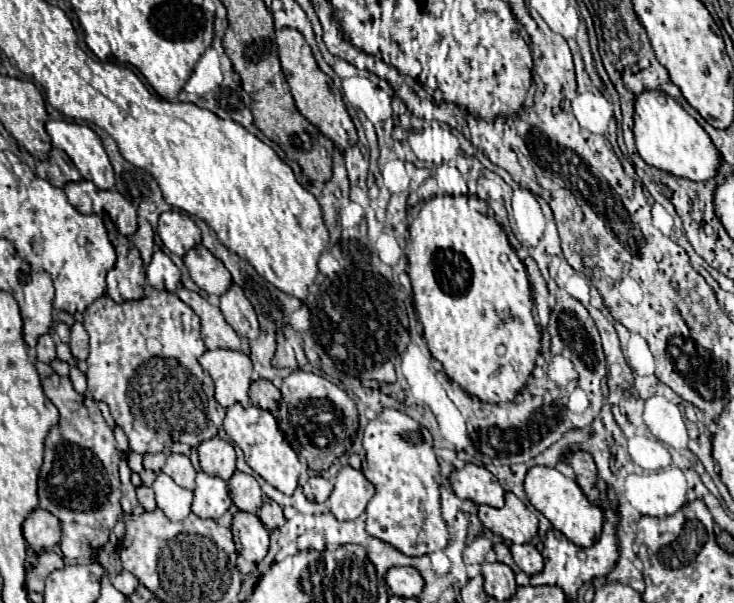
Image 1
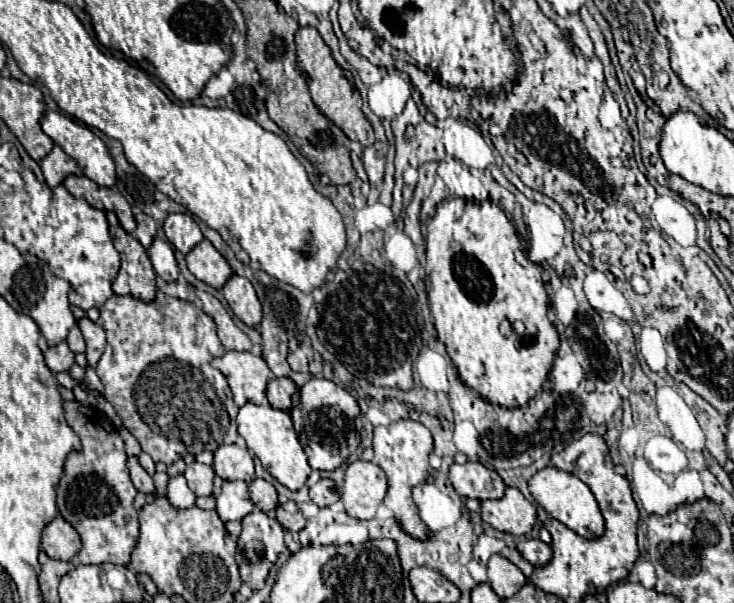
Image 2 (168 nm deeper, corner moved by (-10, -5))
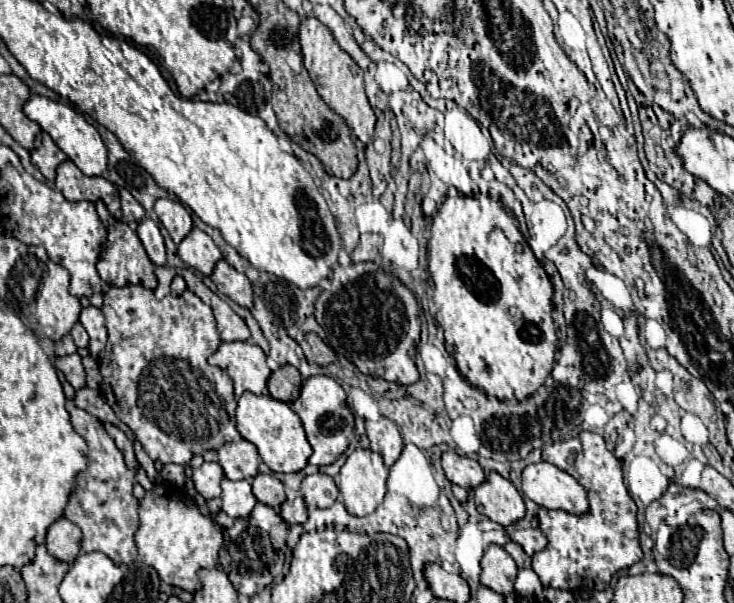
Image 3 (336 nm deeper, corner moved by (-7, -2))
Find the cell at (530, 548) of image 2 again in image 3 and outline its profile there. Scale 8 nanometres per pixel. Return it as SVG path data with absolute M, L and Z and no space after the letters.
M527 528L527 530L517 530L511 538L513 542L517 542L529 556L541 552L547 546L547 538L543 536L543 532L539 528Z

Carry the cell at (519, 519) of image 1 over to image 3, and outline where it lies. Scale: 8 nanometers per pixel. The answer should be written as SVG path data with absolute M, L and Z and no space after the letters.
M489 472L487 480L475 488L475 504L479 512L501 526L509 526L525 516L521 494L497 472Z

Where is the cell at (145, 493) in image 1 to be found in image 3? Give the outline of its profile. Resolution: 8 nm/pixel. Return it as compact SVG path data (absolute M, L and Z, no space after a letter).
M109 422L105 424L105 428L107 428L107 432L113 436L117 448L123 452L123 458L125 458L127 466L129 466L133 472L137 472L137 470L139 470L139 462L137 462L137 458L135 458L135 452L133 452L133 444L131 444L131 440L123 434L123 430L119 430L117 426L113 426L113 424L109 424Z

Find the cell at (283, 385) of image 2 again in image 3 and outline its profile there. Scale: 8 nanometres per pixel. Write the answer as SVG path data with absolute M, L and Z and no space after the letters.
M281 366L267 380L269 394L281 402L293 402L301 392L301 374L293 366Z

